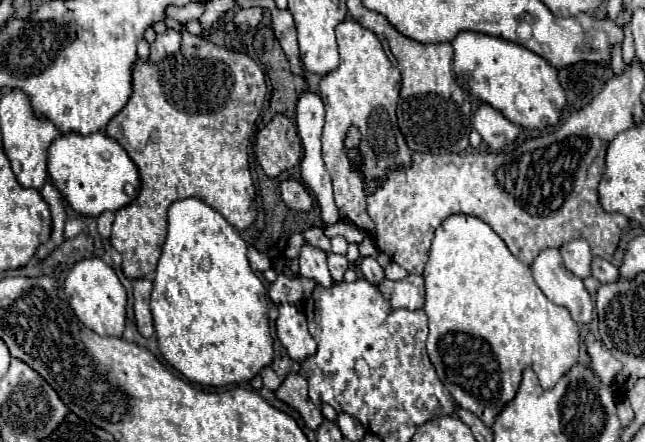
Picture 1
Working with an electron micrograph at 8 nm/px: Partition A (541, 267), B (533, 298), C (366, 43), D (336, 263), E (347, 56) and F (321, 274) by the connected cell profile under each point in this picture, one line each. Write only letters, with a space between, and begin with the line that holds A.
A
B
C E
D
F

